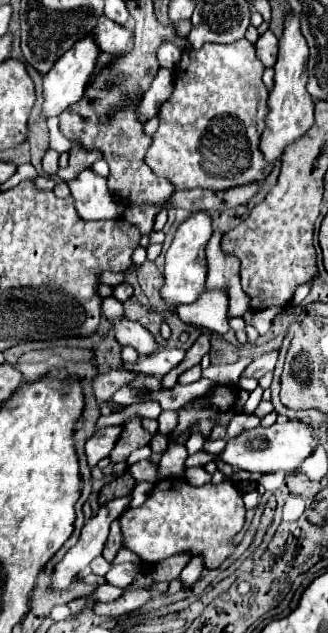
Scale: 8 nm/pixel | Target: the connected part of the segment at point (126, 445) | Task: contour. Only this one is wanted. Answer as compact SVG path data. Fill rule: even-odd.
M133 417L129 421L125 421L123 425L123 431L121 431L121 439L117 439L109 459L111 463L119 463L119 461L125 461L129 457L129 453L133 453L135 449L139 447L145 447L149 445L151 441L151 433L147 433L141 425L141 417Z

